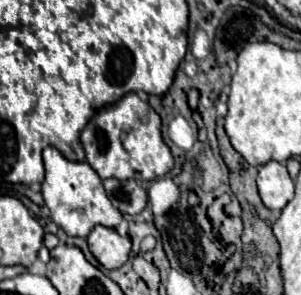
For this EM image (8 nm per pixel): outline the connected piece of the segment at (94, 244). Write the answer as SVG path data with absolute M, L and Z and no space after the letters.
M96 226L88 236L90 252L108 270L116 270L128 260L130 246L128 236L120 236L116 230L104 226Z

